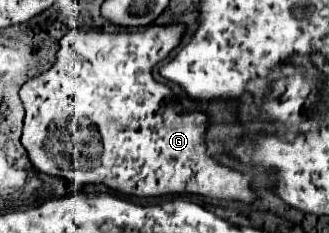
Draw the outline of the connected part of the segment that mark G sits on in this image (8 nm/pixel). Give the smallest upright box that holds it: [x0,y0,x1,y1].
[20,26,254,202]

